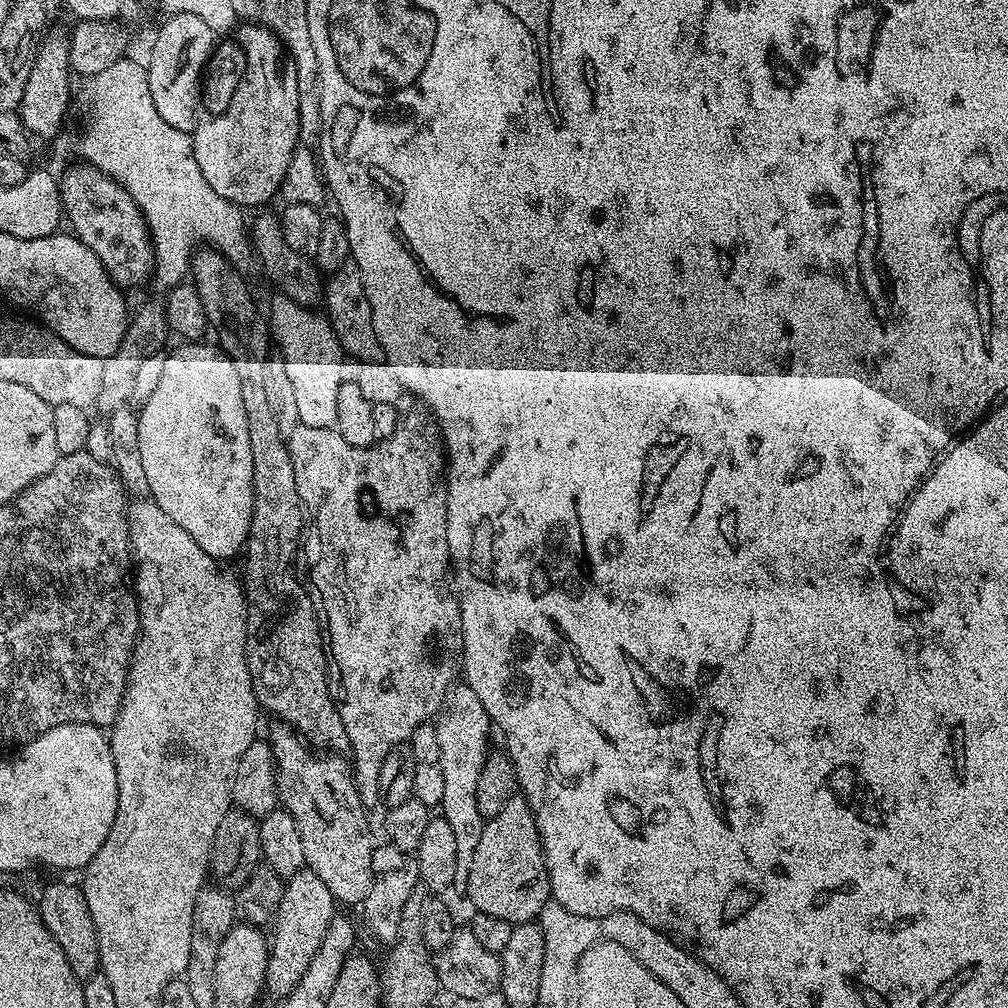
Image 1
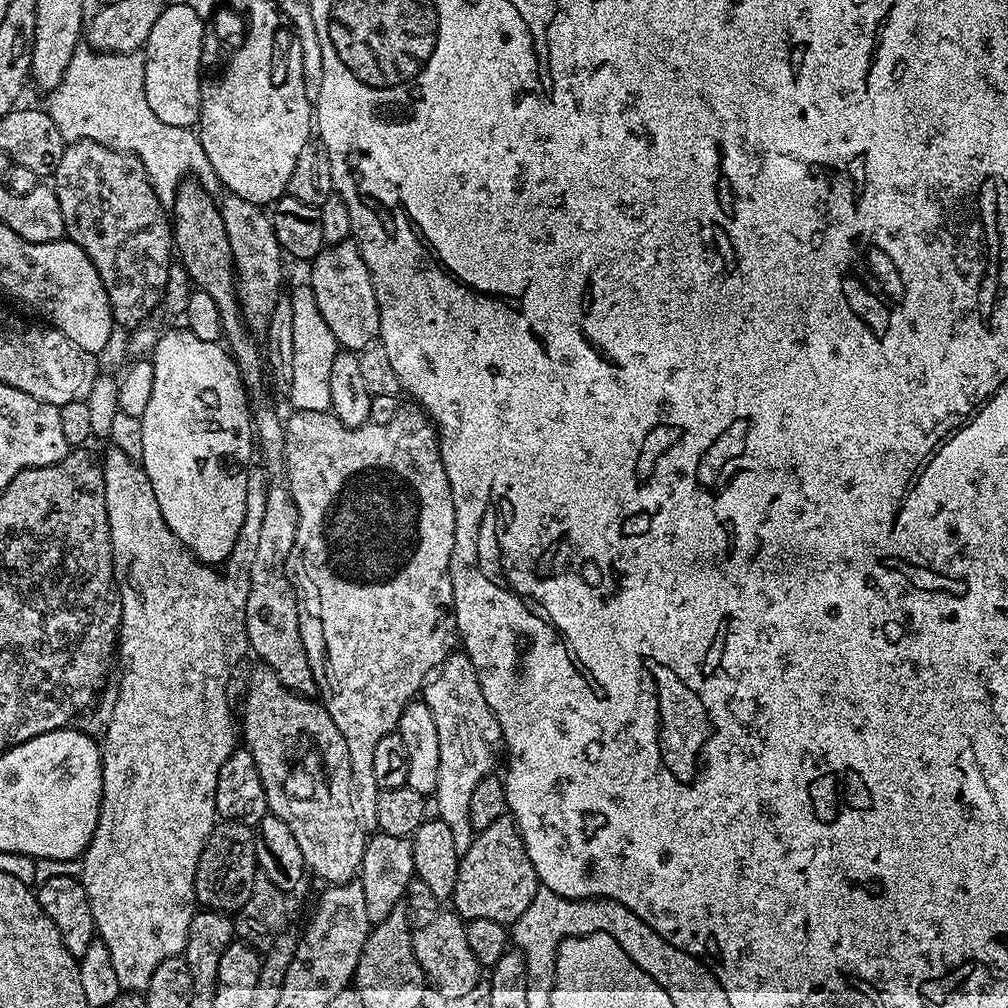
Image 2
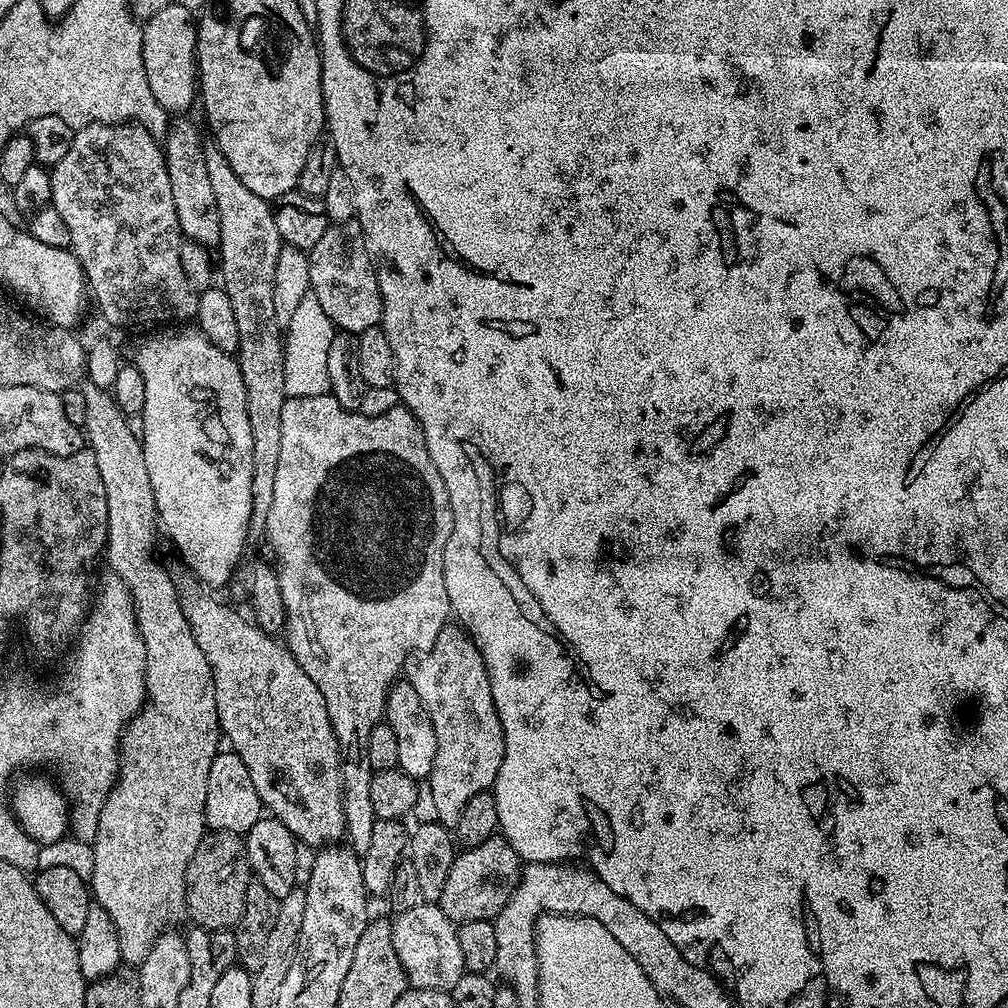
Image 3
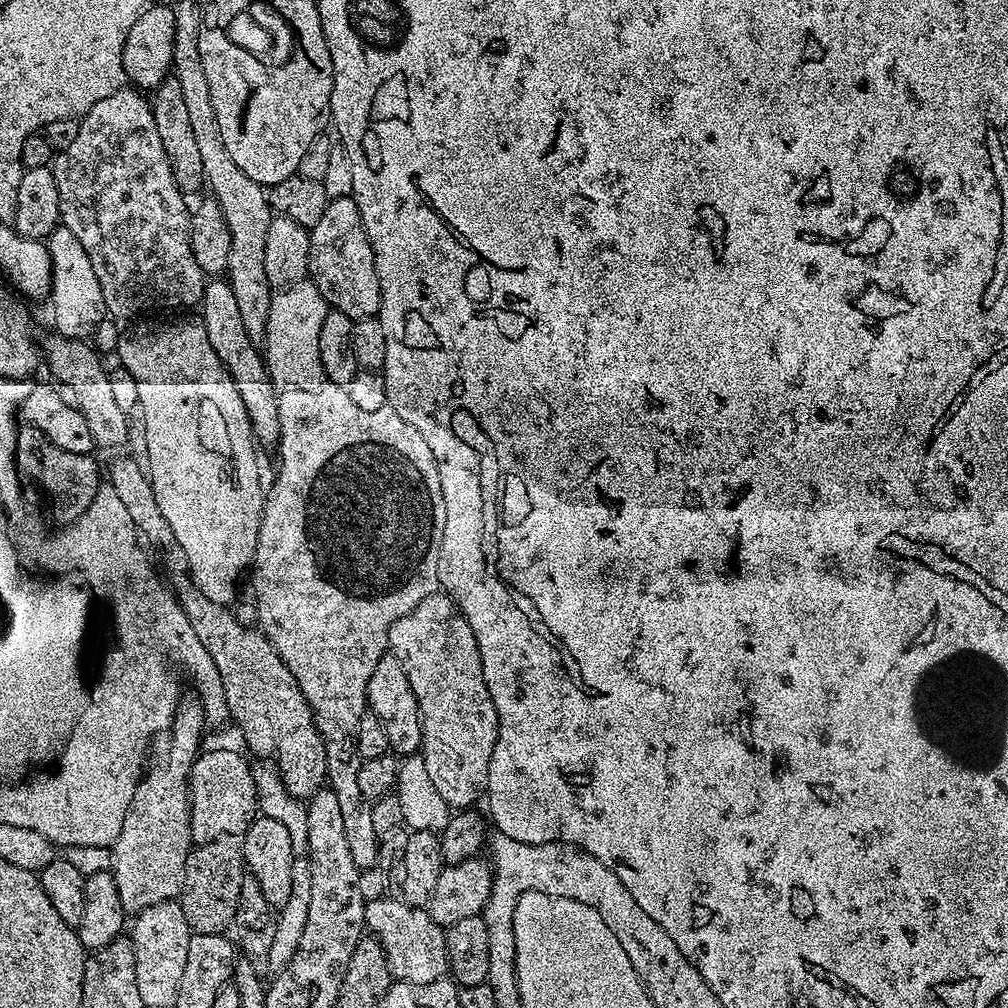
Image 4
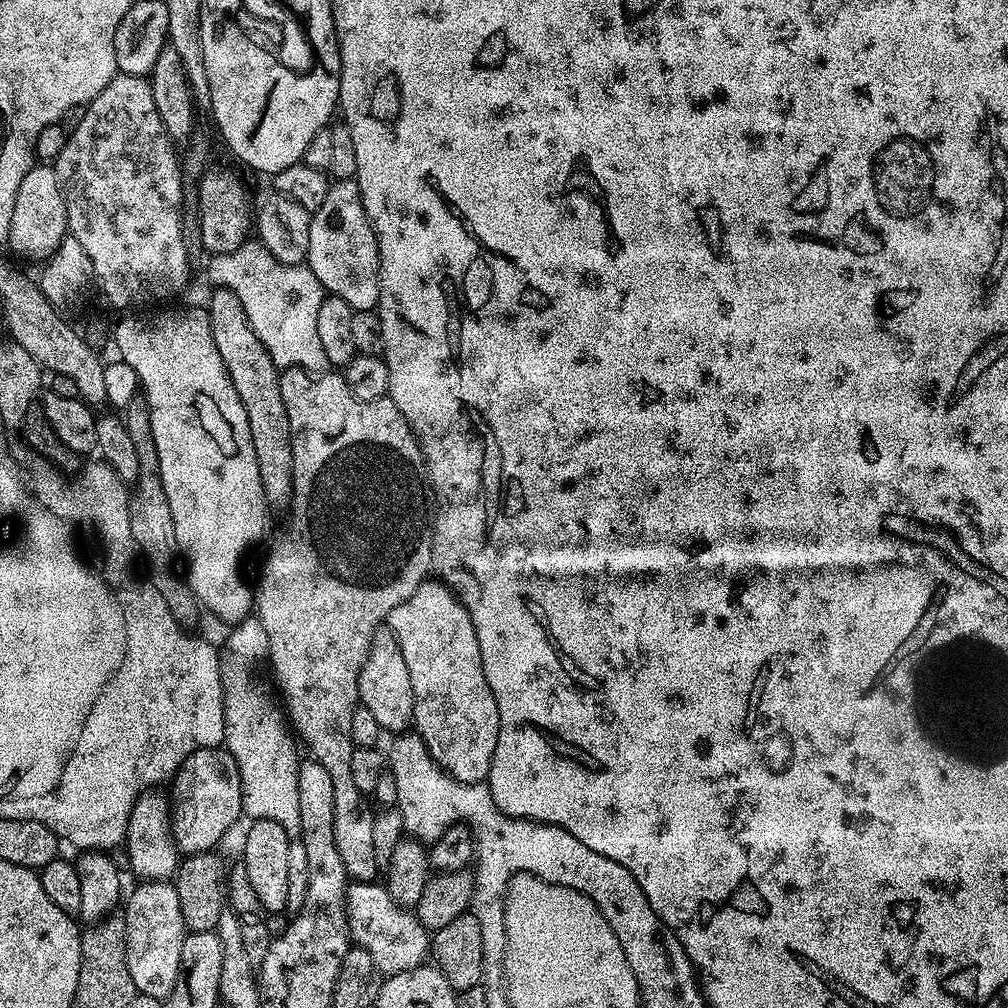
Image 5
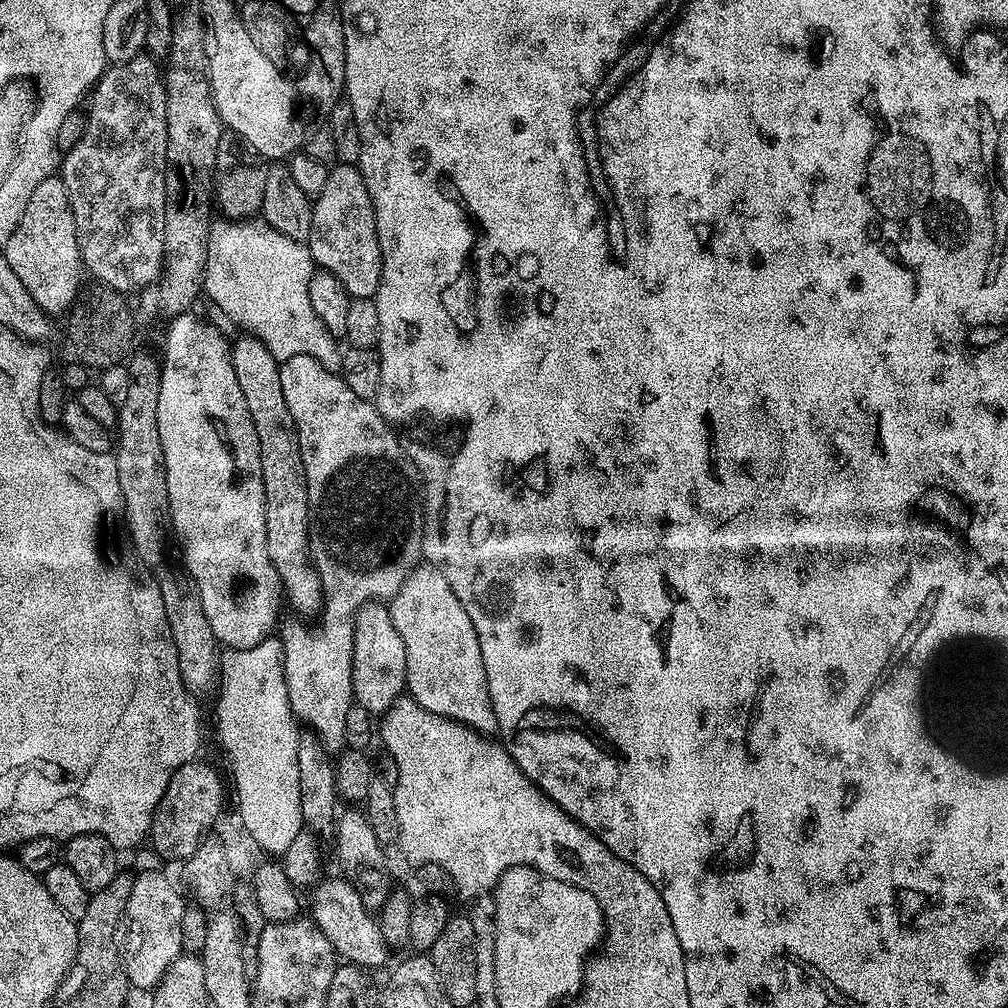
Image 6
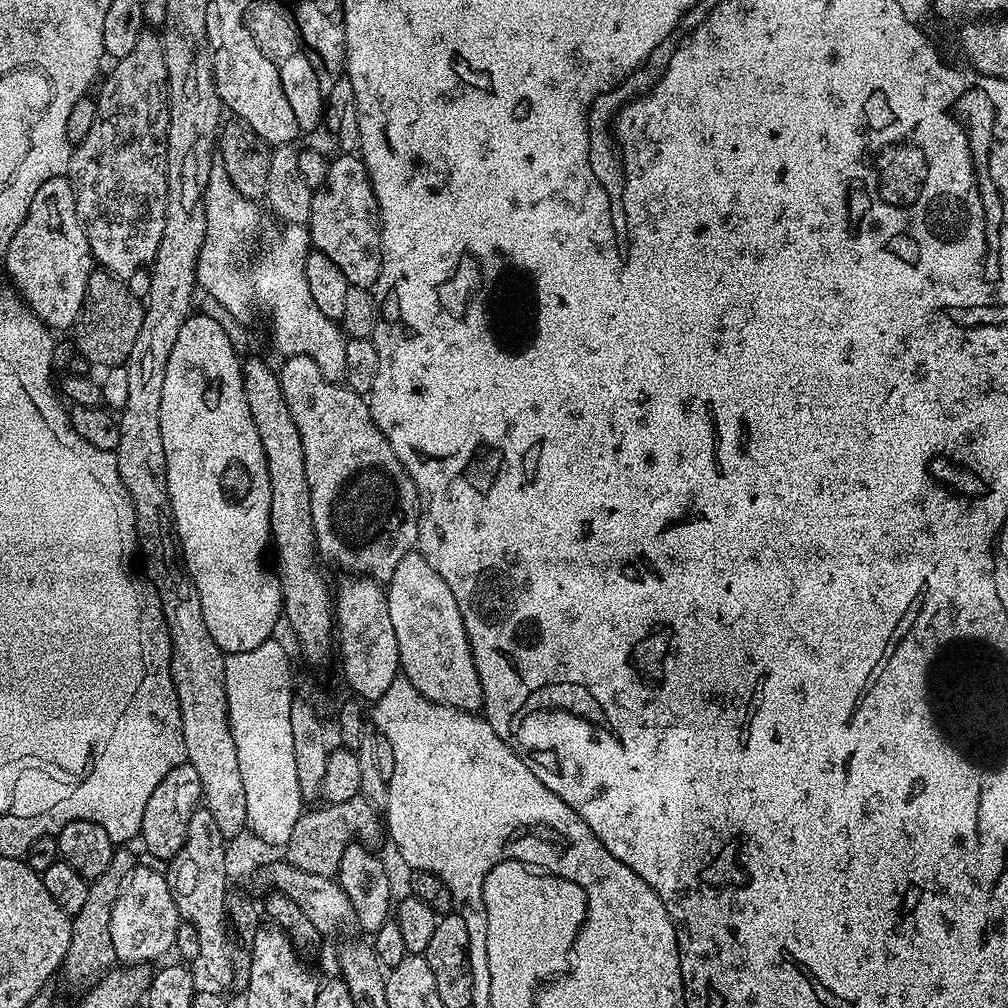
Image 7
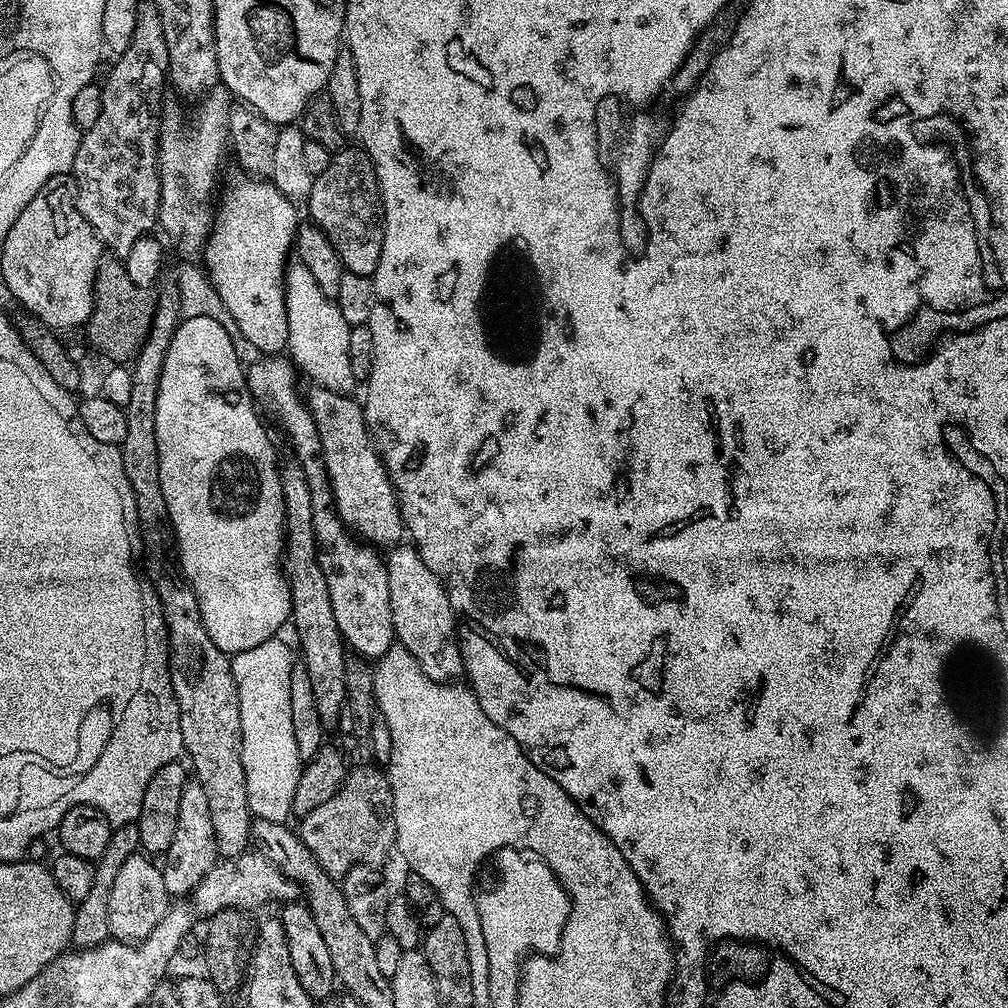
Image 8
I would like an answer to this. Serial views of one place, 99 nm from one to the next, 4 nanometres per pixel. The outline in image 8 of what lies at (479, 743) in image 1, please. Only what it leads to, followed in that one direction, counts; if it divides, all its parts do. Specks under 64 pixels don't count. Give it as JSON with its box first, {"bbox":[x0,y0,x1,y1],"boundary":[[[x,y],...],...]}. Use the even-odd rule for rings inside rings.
{"bbox":[386,542,465,682],"boundary":[[[401,542],[391,549],[392,552],[386,556],[388,565],[388,581],[390,582],[390,610],[392,611],[392,631],[395,639],[406,649],[420,664],[420,669],[430,677],[431,680],[441,682],[452,682],[465,675],[464,659],[460,653],[460,642],[458,639],[458,625],[456,614],[452,610],[452,603],[448,597],[448,590],[444,583],[422,562],[419,552],[411,543]]]}

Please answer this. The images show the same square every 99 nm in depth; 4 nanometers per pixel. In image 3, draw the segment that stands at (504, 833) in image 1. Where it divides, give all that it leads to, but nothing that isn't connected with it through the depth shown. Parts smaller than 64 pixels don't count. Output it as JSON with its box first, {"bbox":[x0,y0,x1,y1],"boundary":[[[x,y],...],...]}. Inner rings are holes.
{"bbox":[439,834,522,926],"boundary":[[[500,834],[473,848],[464,848],[461,853],[461,856],[459,853],[453,859],[439,885],[440,909],[444,911],[446,918],[450,918],[457,926],[479,920],[495,921],[496,915],[504,909],[512,896],[512,891],[520,883],[522,875],[520,856],[514,850],[514,846],[510,846],[510,842]]]}

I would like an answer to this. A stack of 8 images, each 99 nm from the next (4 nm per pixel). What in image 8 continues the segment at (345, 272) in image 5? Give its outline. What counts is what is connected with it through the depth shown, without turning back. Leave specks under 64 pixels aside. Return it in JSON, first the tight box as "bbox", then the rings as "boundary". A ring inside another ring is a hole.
{"bbox":[306,146,384,277],"boundary":[[[344,146],[332,152],[332,161],[322,174],[315,176],[312,189],[306,198],[308,212],[326,238],[338,250],[345,272],[375,277],[376,267],[382,258],[384,241],[384,203],[380,197],[380,183],[376,168],[363,147]]]}

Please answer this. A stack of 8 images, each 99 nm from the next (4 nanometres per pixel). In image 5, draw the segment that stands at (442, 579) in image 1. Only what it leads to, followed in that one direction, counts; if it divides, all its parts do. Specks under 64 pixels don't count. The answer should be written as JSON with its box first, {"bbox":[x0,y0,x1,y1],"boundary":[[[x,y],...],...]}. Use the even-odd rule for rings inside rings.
{"bbox":[254,368,434,884],"boundary":[[[285,368],[281,371],[282,402],[286,402],[286,418],[290,418],[290,446],[294,454],[290,505],[292,525],[288,528],[288,545],[285,548],[274,549],[260,572],[260,585],[257,583],[254,588],[254,612],[262,622],[262,630],[266,630],[268,639],[266,660],[267,663],[272,663],[272,672],[280,683],[280,692],[284,695],[282,704],[286,709],[291,731],[298,737],[301,745],[304,743],[308,747],[307,755],[320,763],[326,769],[326,774],[330,774],[330,782],[334,785],[334,846],[338,846],[338,855],[342,858],[349,877],[361,884],[371,884],[378,875],[373,843],[375,815],[373,805],[371,803],[368,805],[366,796],[354,786],[351,770],[353,747],[350,738],[350,718],[354,718],[358,707],[360,698],[358,674],[362,670],[362,662],[366,660],[373,633],[387,621],[390,610],[406,602],[406,598],[410,598],[410,594],[414,594],[414,590],[418,590],[418,586],[429,579],[433,571],[434,493],[432,485],[428,483],[428,468],[424,464],[420,444],[406,418],[402,418],[402,410],[398,410],[398,406],[394,406],[394,402],[388,396],[378,398],[374,402],[362,402],[354,398],[354,394],[350,394],[350,386],[346,386],[343,375],[336,373],[335,376],[334,372],[329,370],[323,374],[313,374],[304,368]]]}

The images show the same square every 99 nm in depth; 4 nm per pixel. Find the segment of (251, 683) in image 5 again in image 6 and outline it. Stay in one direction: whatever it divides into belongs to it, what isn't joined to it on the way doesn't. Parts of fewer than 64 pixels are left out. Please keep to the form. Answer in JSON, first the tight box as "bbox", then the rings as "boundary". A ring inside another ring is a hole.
{"bbox":[216,638,304,854],"boundary":[[[269,638],[249,648],[230,648],[218,660],[220,697],[216,700],[216,736],[232,763],[236,783],[236,804],[248,836],[268,854],[283,854],[304,828],[302,802],[298,790],[298,742],[302,732],[292,715],[284,678],[284,648],[279,639]]]}

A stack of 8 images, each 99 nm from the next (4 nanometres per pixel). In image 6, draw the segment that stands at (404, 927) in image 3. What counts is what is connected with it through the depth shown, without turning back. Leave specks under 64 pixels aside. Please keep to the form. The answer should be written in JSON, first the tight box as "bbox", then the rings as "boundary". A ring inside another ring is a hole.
{"bbox":[314,878,390,970],"boundary":[[[337,878],[322,884],[315,889],[317,892],[314,919],[336,947],[337,957],[369,970],[382,967],[388,960],[390,945],[380,929],[379,919],[374,915],[373,909],[364,904],[358,890],[349,880]]]}

